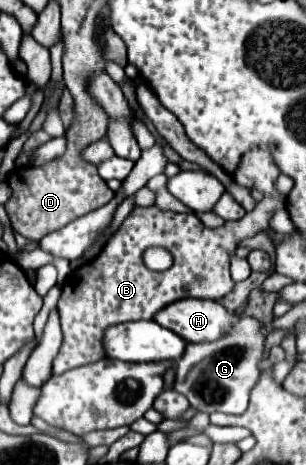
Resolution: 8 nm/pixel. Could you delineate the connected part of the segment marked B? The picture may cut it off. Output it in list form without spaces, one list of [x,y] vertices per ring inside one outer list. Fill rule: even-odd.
[[[263,198],[253,212],[245,214],[241,220],[227,222],[217,230],[207,228],[193,212],[161,212],[155,206],[135,208],[107,246],[93,260],[73,270],[65,280],[57,304],[63,344],[53,360],[51,376],[103,360],[107,356],[103,334],[109,326],[133,320],[153,320],[159,310],[183,298],[221,300],[227,296],[235,286],[229,274],[231,252],[243,238],[265,230],[271,214],[281,206],[285,206],[285,202],[277,198]],[[151,246],[163,246],[173,254],[175,262],[167,272],[153,272],[145,268],[141,256]]]

